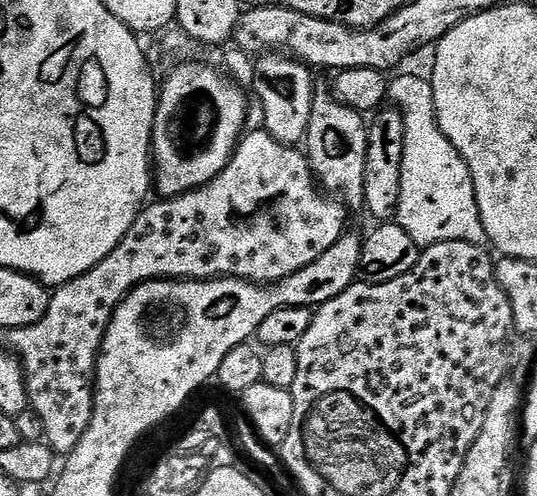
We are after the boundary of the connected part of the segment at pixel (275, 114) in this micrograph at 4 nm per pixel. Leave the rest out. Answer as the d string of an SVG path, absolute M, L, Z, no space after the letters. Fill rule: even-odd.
M268 53L257 58L256 76L252 87L256 90L256 99L264 110L263 130L267 131L274 141L289 145L300 145L305 142L310 125L310 109L316 96L317 84L312 84L313 72L304 64L289 59L279 53Z

